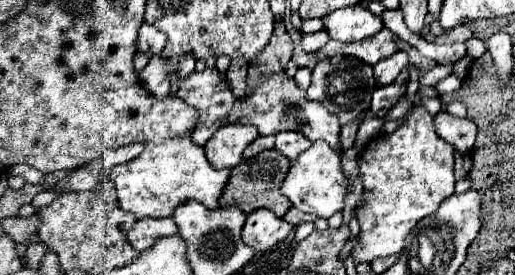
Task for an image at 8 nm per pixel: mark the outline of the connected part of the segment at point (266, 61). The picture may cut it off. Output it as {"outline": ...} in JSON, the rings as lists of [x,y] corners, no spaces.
{"outline":[[[275,21],[275,31],[267,43],[267,47],[259,53],[259,59],[255,59],[255,63],[251,63],[249,67],[249,91],[255,85],[255,79],[259,75],[267,75],[273,71],[285,71],[287,69],[287,61],[291,57],[291,37],[283,25],[283,21]]]}

